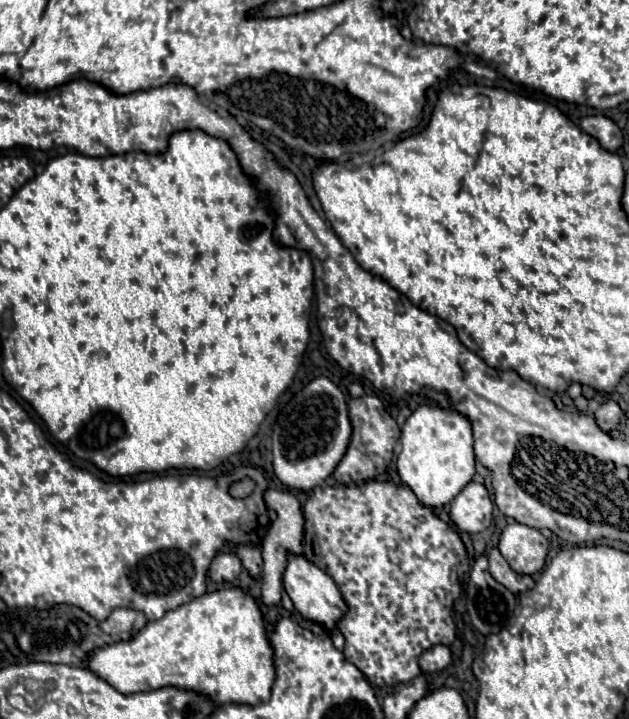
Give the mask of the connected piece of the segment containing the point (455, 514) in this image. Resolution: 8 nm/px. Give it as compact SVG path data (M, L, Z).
M470 481L452 501L450 519L454 525L468 533L478 533L490 527L492 523L492 495L490 491L476 481Z

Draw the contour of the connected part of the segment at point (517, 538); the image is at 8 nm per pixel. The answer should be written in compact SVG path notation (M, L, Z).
M510 523L500 535L498 549L512 571L522 575L536 575L544 567L548 539L538 529L522 523Z

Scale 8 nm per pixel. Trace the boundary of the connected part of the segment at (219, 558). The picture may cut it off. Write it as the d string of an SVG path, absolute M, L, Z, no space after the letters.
M216 555L212 559L212 565L210 565L210 579L214 583L224 583L224 581L234 581L240 573L240 559L236 555Z

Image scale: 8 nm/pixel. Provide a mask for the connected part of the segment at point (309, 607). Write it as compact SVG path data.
M290 555L288 557L288 567L284 571L284 589L290 595L294 607L296 607L296 611L300 615L304 615L310 621L320 623L328 631L334 629L336 623L348 611L348 605L346 605L344 597L342 597L340 589L336 587L334 579L330 575L326 575L322 569L318 569L314 563L304 559L304 557L298 557L298 555Z

